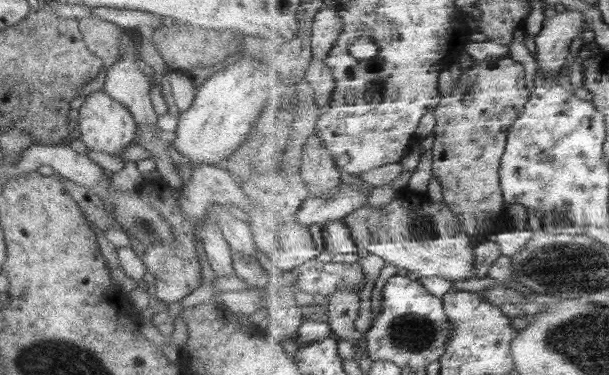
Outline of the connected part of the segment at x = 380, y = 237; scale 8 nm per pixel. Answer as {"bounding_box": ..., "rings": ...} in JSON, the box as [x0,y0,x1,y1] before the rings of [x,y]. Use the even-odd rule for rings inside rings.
{"bounding_box":[345,189,476,281],"rings":[[[406,189],[382,206],[363,206],[345,222],[356,245],[380,255],[386,263],[394,263],[396,267],[408,269],[422,277],[436,275],[450,281],[476,277],[475,247],[464,231],[460,218],[444,200],[434,202],[426,192],[417,194]]]}

